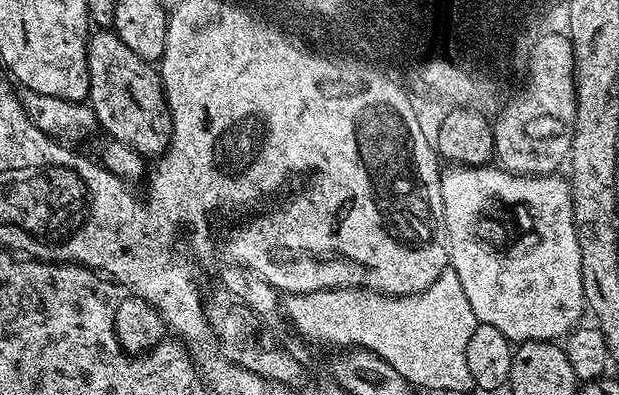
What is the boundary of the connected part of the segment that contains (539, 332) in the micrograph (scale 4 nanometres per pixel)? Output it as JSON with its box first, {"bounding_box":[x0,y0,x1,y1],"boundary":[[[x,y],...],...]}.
{"bounding_box":[441,165,587,344],"boundary":[[[449,165],[441,172],[449,267],[459,277],[477,322],[495,325],[514,344],[531,339],[560,340],[582,322],[581,314],[587,311],[573,202],[568,182],[559,176],[516,175],[500,165]]]}

